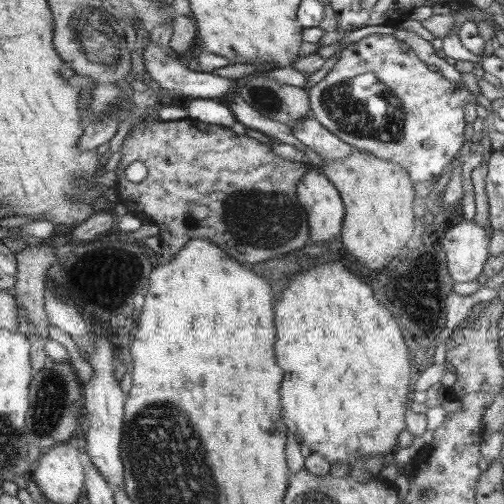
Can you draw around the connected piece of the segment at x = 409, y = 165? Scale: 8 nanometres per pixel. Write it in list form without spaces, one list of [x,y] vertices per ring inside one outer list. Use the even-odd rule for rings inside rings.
[[[374,33],[343,47],[329,72],[307,89],[310,115],[345,144],[373,153],[379,159],[393,161],[407,171],[411,181],[421,182],[439,176],[443,166],[459,152],[465,128],[463,98],[477,104],[475,95],[465,90],[465,86],[461,86],[461,98],[453,98],[457,90],[453,83],[437,71],[427,70],[425,63],[403,41],[393,35]]]

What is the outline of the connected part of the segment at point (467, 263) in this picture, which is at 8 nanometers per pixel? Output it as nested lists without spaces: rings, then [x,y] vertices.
[[[463,220],[445,230],[441,248],[445,251],[449,277],[455,283],[471,283],[482,275],[489,257],[489,239],[483,229],[473,220]]]

